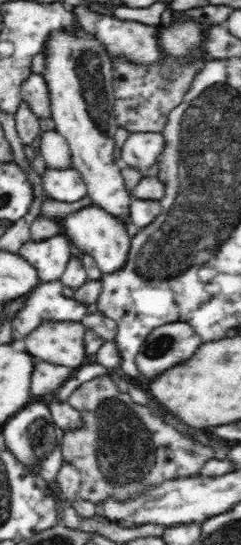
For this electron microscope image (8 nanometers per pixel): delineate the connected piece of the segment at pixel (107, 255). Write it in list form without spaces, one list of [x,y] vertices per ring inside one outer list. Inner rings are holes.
[[[92,204],[72,212],[64,218],[64,235],[74,242],[85,254],[94,257],[98,268],[103,273],[114,272],[123,265],[130,248],[131,237],[126,233],[126,227],[121,220],[106,212],[102,207]]]

